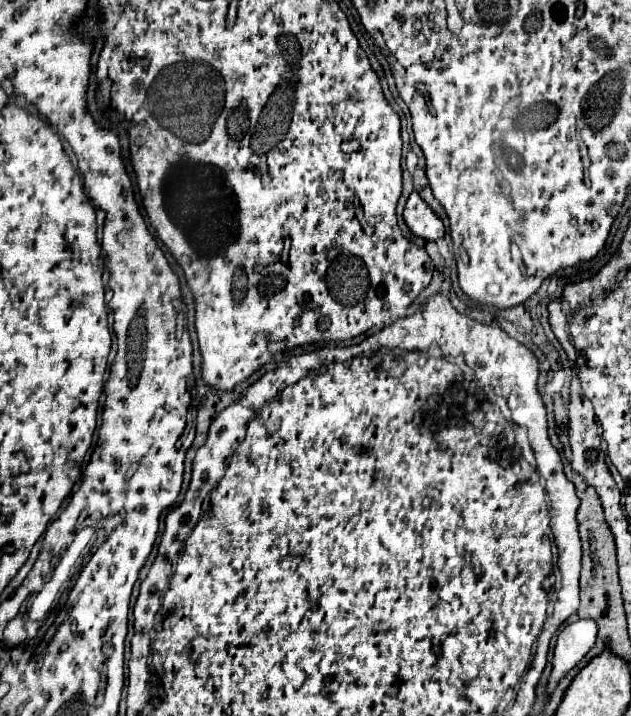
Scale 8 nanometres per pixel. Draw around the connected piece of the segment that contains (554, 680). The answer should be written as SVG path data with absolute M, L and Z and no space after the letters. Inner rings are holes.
M592 619L570 623L560 631L554 647L554 657L552 657L552 673L546 685L548 697L554 693L558 683L566 677L566 673L572 671L594 647L596 635L598 635L598 625Z

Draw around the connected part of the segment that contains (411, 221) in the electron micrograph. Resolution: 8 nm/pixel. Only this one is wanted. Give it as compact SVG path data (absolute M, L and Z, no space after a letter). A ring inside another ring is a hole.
M416 191L406 201L404 221L414 235L426 241L436 241L444 237L444 225L440 217L430 209L430 205Z

